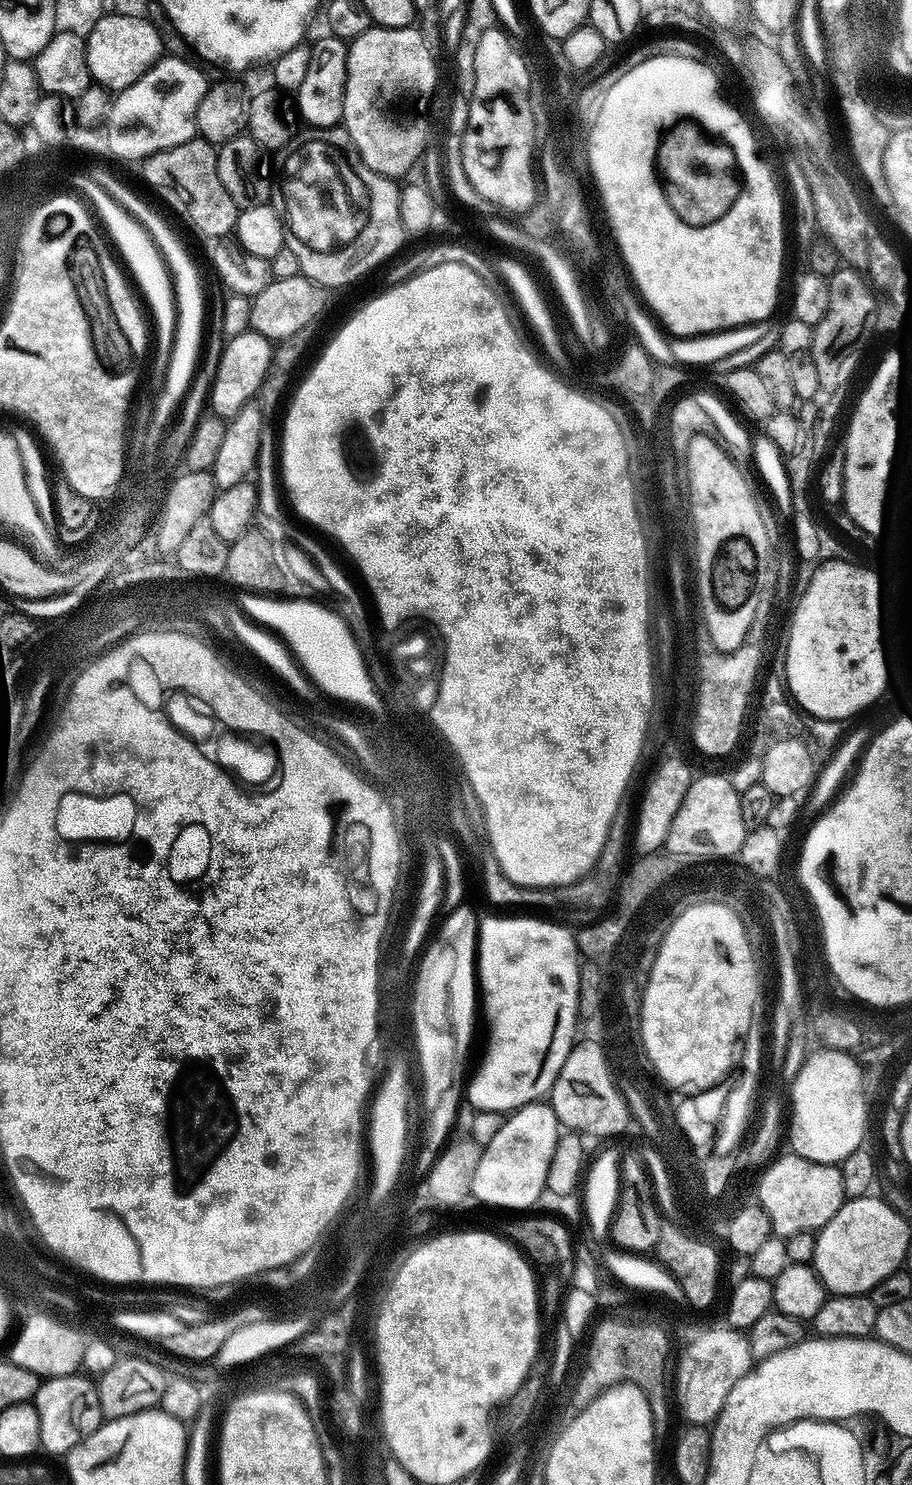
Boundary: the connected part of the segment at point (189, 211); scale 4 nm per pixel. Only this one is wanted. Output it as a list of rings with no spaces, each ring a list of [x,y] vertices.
[[[193,138],[182,146],[156,152],[139,165],[140,176],[200,236],[233,235],[238,211],[234,198],[218,178],[217,145]]]

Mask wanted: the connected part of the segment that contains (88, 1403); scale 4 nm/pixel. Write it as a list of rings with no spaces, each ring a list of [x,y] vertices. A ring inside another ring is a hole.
[[[84,1374],[45,1379],[36,1392],[34,1405],[41,1420],[40,1448],[60,1458],[67,1457],[75,1444],[94,1434],[105,1421],[96,1384]]]

